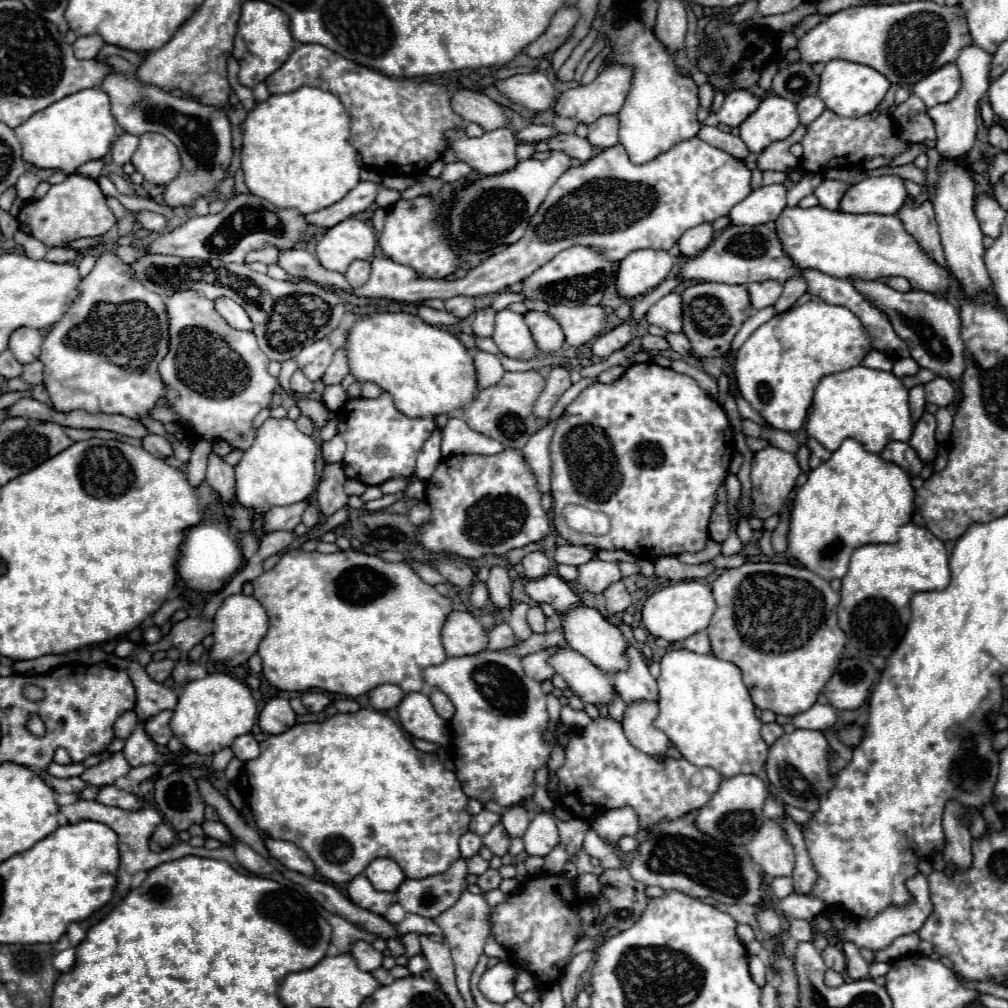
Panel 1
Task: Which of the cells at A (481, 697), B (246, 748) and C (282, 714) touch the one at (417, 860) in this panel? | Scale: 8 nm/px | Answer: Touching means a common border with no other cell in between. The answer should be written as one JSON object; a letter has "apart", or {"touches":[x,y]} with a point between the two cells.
{"A":{"touches":[461,786]},"B":{"touches":[258,755]},"C":{"touches":[279,733]}}

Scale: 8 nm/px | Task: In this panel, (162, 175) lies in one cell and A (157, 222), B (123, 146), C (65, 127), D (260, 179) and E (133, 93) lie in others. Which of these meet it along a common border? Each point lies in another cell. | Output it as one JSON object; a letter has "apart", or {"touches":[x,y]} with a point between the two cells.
{"A":"apart","B":{"touches":[136,148]},"C":"apart","D":"apart","E":{"touches":[177,149]}}

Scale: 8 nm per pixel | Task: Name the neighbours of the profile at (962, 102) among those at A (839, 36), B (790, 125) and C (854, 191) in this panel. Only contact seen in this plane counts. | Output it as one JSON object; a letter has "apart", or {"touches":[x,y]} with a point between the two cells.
{"A":{"touches":[960,50]},"B":"apart","C":"apart"}

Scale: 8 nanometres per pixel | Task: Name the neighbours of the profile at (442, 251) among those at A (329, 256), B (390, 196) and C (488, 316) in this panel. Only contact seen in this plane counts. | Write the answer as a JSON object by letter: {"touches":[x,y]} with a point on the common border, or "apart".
{"A":{"touches":[376,241]},"B":{"touches":[394,203]},"C":"apart"}

